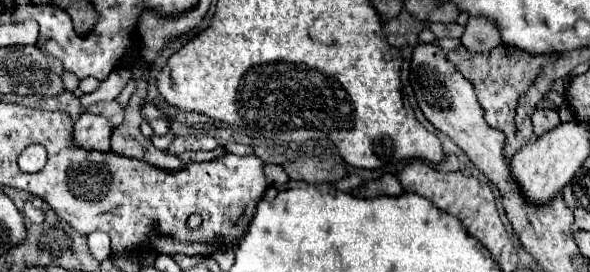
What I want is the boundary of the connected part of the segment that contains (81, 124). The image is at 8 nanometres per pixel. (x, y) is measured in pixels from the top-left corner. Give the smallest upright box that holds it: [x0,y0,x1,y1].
[72,113,108,151]

